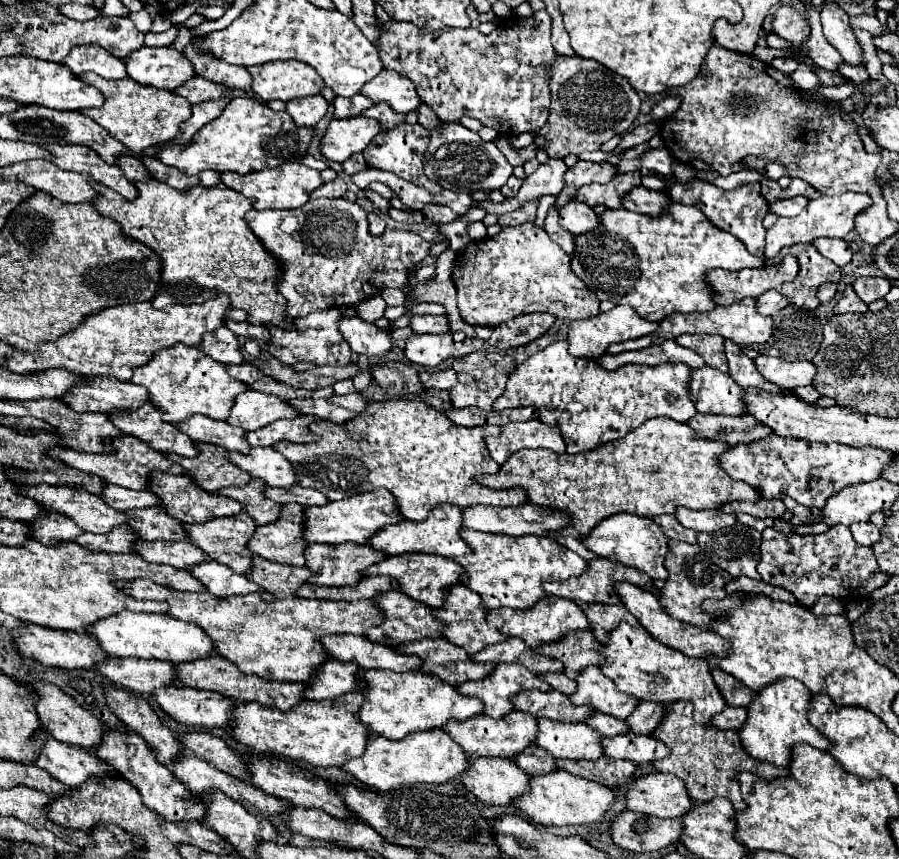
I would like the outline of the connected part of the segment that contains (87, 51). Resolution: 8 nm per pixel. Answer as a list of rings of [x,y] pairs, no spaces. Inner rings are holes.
[[[78,45],[62,63],[68,65],[74,75],[82,75],[86,71],[92,71],[104,79],[126,79],[128,75],[126,63],[98,45]]]

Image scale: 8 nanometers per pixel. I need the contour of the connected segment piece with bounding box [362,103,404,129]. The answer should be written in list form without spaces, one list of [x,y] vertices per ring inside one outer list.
[[[372,105],[370,109],[366,109],[366,113],[362,113],[364,117],[374,117],[376,121],[380,121],[382,129],[392,129],[394,125],[404,123],[404,113],[396,115],[388,105]]]

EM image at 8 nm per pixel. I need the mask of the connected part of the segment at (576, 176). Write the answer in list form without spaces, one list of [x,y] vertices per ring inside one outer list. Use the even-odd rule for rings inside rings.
[[[578,161],[574,167],[566,173],[566,185],[588,185],[588,183],[606,183],[612,181],[618,175],[616,167],[610,163],[590,163],[590,161]]]

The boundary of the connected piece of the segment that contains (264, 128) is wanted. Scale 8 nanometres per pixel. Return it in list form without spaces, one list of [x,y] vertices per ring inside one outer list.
[[[234,99],[224,107],[220,117],[212,119],[194,135],[188,147],[160,147],[156,159],[180,169],[186,175],[196,175],[204,169],[218,173],[236,171],[246,175],[266,167],[272,169],[288,161],[302,161],[308,155],[312,139],[314,129],[296,125],[286,111],[272,111],[266,103],[254,99]]]

